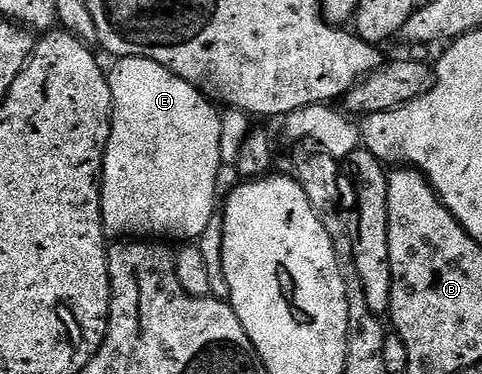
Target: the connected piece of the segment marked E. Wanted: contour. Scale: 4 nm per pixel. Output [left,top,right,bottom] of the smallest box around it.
[101,58,224,241]

